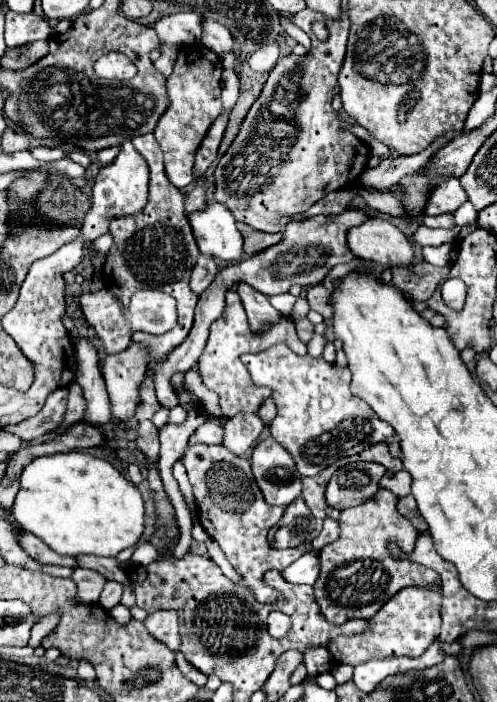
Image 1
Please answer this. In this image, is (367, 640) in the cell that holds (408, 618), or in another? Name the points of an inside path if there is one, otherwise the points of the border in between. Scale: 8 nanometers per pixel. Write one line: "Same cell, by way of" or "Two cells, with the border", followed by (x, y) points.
Same cell, by way of (378, 640)

